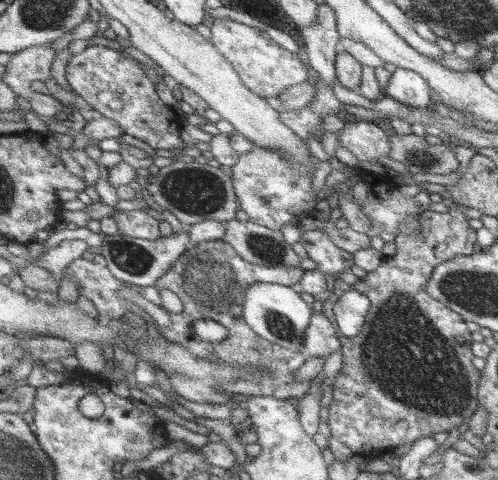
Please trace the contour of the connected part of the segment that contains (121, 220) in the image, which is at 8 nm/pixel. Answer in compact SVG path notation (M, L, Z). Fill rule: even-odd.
M144 210L116 211L112 217L116 221L118 232L124 236L149 241L161 237L159 222Z

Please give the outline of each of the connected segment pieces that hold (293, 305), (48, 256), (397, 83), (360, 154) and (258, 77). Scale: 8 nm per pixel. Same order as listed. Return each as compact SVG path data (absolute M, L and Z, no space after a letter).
M256 283L245 290L243 317L246 324L262 338L290 350L300 351L305 346L305 332L313 309L290 286L281 284Z
M66 238L54 248L50 248L46 254L36 260L35 264L54 276L62 276L62 271L66 271L68 265L74 260L81 258L87 248L85 240L80 238L68 240Z
M397 68L386 85L386 97L394 98L406 107L431 107L431 88L424 85L418 73Z
M349 121L338 132L338 148L344 147L360 164L374 164L390 155L388 134L374 123Z
M214 19L210 30L211 43L234 67L246 88L258 96L262 98L277 97L288 87L311 81L307 68L297 53L287 51L276 44L264 31L232 19Z

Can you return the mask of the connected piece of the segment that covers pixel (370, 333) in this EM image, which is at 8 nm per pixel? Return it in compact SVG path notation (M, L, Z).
M449 200L446 202L449 211L440 213L431 209L420 214L421 228L412 236L396 236L392 248L381 257L379 266L351 285L352 290L365 294L371 305L360 334L347 338L338 336L343 363L333 378L334 400L329 406L327 423L332 438L345 444L353 453L370 459L380 458L388 450L402 444L408 446L425 436L448 433L469 419L478 408L477 386L481 371L472 364L475 356L470 343L456 341L456 336L463 336L471 342L466 321L423 289L438 264L475 252L475 230L468 224L468 210Z

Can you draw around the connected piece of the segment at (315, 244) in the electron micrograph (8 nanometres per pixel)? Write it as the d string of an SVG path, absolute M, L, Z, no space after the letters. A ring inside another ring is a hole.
M306 230L301 233L299 242L306 249L308 258L316 264L314 270L324 275L335 275L354 265L353 254L336 247L324 230Z

